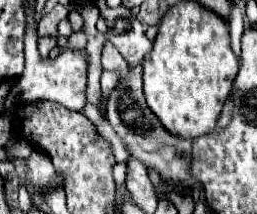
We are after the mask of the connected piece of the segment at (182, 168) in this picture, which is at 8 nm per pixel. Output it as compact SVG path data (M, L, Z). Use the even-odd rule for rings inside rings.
M131 67L129 75L133 75L133 79L129 79L129 83L119 83L107 103L107 121L111 123L115 133L121 137L121 141L125 143L133 159L139 159L147 169L153 169L165 181L181 183L183 187L189 187L191 191L197 183L195 177L191 175L193 139L183 139L165 131L165 127L161 127L159 119L153 115L153 111L145 103L141 67Z

